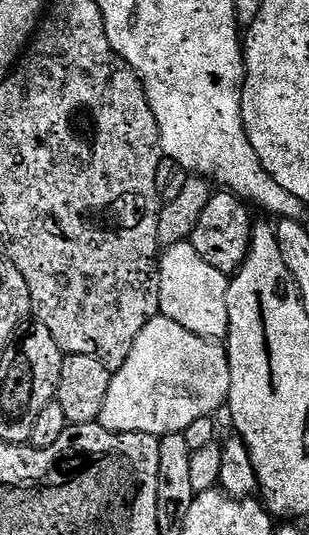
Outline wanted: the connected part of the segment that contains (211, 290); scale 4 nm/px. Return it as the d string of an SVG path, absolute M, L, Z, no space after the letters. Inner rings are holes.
M180 241L168 246L160 254L157 266L159 279L160 316L179 323L179 327L187 327L200 337L225 339L229 335L229 319L227 317L227 291L230 278L224 273L215 271L211 263L203 263L199 251L189 241Z

